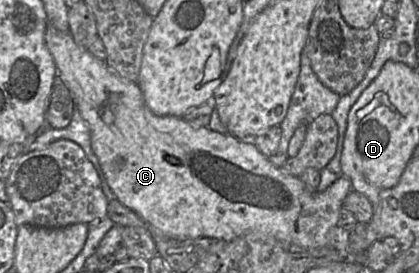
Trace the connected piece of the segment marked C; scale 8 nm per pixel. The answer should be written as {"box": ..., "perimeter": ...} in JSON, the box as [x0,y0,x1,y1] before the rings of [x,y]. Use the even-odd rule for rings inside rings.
{"box":[45,24,352,249],"perimeter":[[[48,24],[45,33],[45,42],[54,58],[58,71],[57,75],[60,76],[70,90],[75,105],[79,108],[82,118],[90,129],[92,149],[98,157],[110,188],[114,192],[116,198],[124,206],[136,212],[143,220],[161,230],[164,235],[175,239],[208,237],[217,240],[231,241],[237,237],[246,235],[250,238],[258,239],[274,237],[281,242],[287,242],[289,245],[298,246],[304,249],[316,249],[328,245],[329,232],[333,227],[338,225],[340,210],[346,196],[352,189],[351,181],[347,176],[339,176],[332,185],[322,192],[310,191],[298,177],[273,165],[254,143],[243,142],[231,134],[215,132],[207,126],[194,128],[182,117],[157,116],[153,114],[146,105],[142,91],[137,83],[118,76],[107,66],[105,61],[93,56],[88,49],[78,46],[70,32],[61,32],[51,24]]]}

